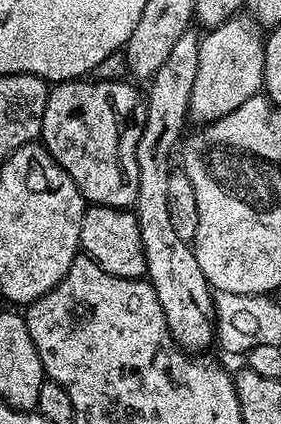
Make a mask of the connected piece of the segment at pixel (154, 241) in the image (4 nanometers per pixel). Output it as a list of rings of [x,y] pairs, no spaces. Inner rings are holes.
[[[195,31],[183,33],[174,43],[169,57],[162,63],[162,67],[151,77],[149,89],[146,89],[146,127],[142,127],[142,139],[138,139],[138,195],[134,212],[136,222],[142,235],[142,251],[144,252],[144,268],[146,280],[154,287],[158,295],[158,303],[162,303],[162,315],[166,315],[168,329],[172,333],[172,340],[185,351],[208,351],[216,341],[216,302],[214,290],[208,284],[206,275],[202,275],[202,267],[198,267],[198,259],[194,255],[191,244],[182,240],[174,232],[174,223],[170,219],[170,203],[167,200],[170,188],[170,175],[174,168],[174,154],[178,149],[178,142],[185,132],[184,123],[188,123],[190,114],[190,91],[194,91],[194,75],[198,75],[198,49],[201,34]]]

